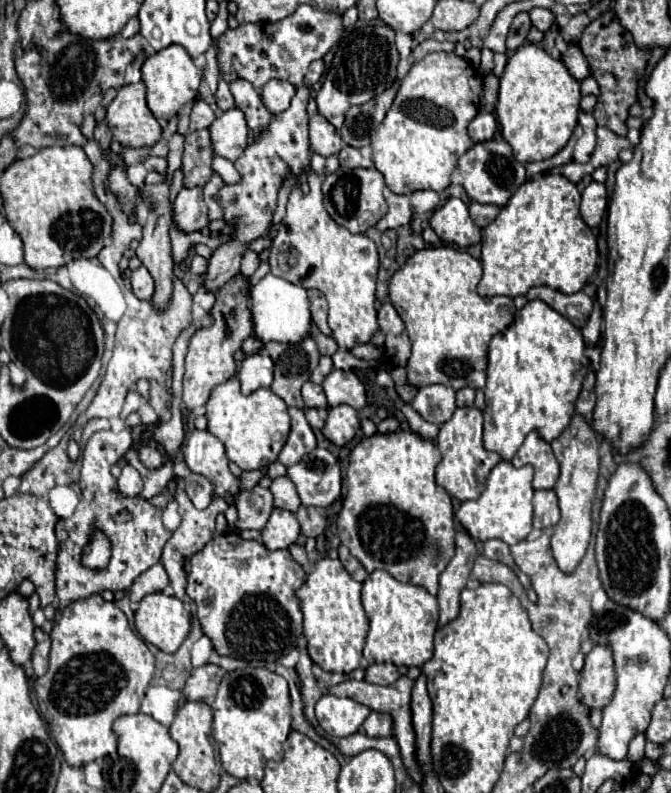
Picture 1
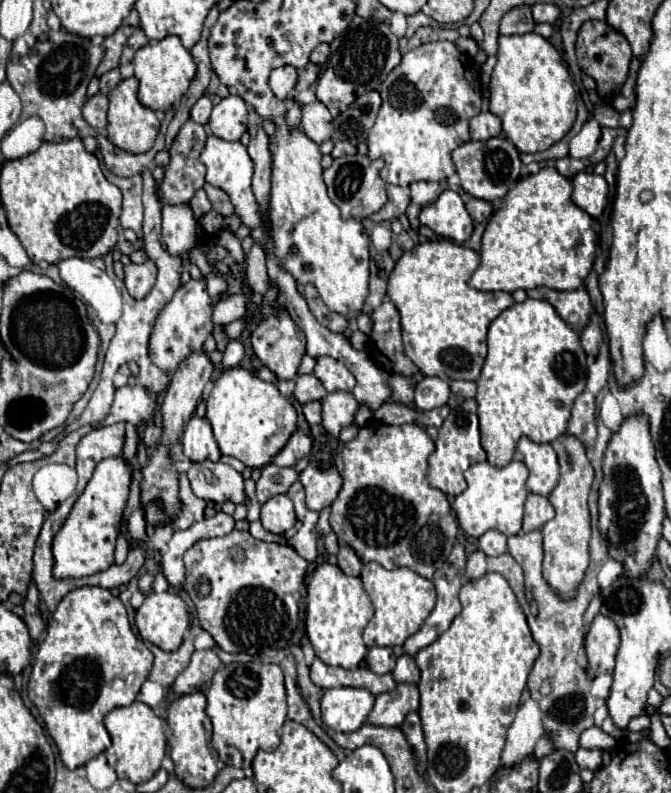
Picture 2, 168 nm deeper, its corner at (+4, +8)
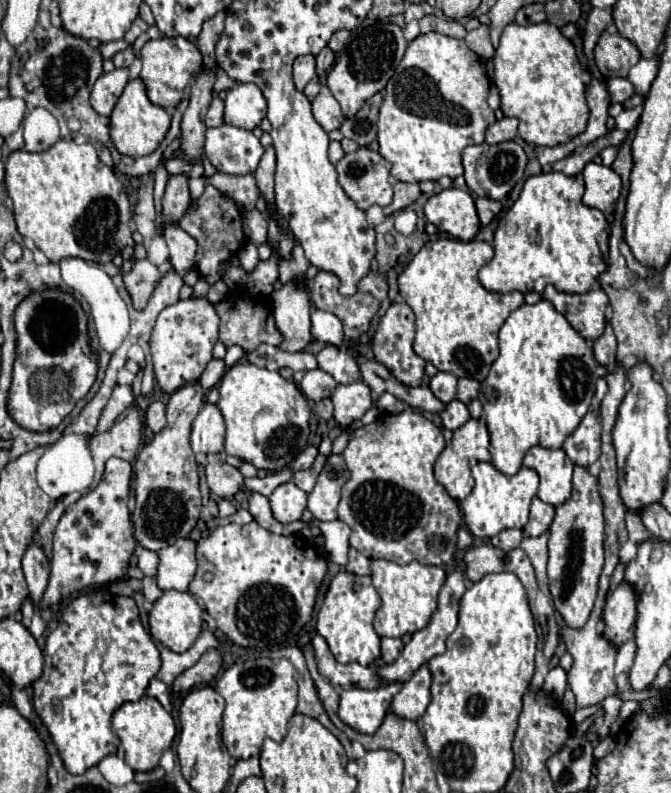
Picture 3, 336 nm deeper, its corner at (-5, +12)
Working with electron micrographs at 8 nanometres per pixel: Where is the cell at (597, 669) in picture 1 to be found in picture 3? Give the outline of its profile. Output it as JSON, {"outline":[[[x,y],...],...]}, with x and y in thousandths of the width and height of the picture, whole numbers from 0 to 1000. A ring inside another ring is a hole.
{"outline":[[[924,735],[921,740],[912,743],[912,748],[903,755],[897,783],[903,788],[900,803],[912,816],[921,818],[927,811],[945,803],[948,755],[939,738]]]}

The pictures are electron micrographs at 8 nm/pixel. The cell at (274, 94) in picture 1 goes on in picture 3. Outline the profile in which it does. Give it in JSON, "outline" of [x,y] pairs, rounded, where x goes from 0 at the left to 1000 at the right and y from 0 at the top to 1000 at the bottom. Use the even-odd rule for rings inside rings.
{"outline":[[[453,69],[453,72],[444,72],[444,74],[438,77],[438,92],[435,92],[435,97],[438,97],[441,112],[450,115],[450,112],[456,110],[456,105],[459,105],[468,95],[471,95],[471,77],[468,77],[465,69]]]}

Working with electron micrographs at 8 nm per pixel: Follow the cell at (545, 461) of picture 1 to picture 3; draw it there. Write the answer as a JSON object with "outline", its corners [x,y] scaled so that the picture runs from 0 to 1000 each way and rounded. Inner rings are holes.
{"outline":[[[793,564],[781,576],[781,589],[796,591],[805,599],[802,627],[820,637],[835,637],[849,627],[852,619],[852,581],[841,566],[814,566],[814,564]]]}

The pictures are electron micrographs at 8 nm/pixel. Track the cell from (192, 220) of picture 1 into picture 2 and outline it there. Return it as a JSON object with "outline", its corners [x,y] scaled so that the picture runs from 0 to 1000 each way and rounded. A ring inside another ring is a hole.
{"outline":[[[246,259],[240,301],[255,324],[270,324],[291,311],[294,279],[282,259]]]}

